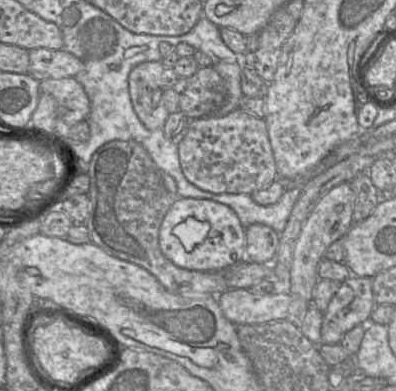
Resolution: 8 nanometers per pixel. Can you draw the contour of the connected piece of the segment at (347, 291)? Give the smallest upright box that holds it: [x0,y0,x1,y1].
[321,278,376,344]

